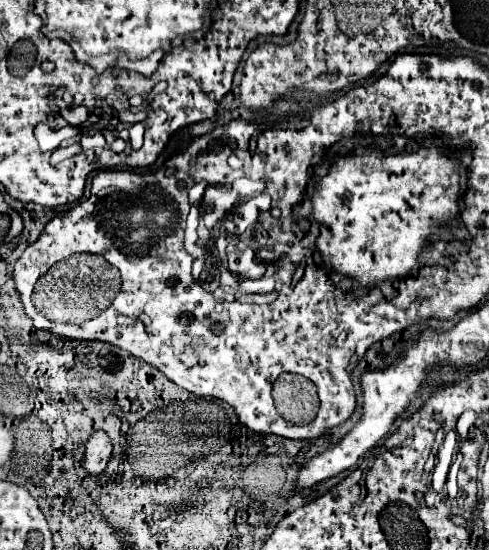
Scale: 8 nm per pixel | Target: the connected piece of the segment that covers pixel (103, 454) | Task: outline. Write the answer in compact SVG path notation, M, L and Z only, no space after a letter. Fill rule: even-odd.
M95 431L85 443L85 459L83 459L85 473L91 477L97 477L99 473L103 473L111 457L111 449L113 447L109 437L103 431Z

